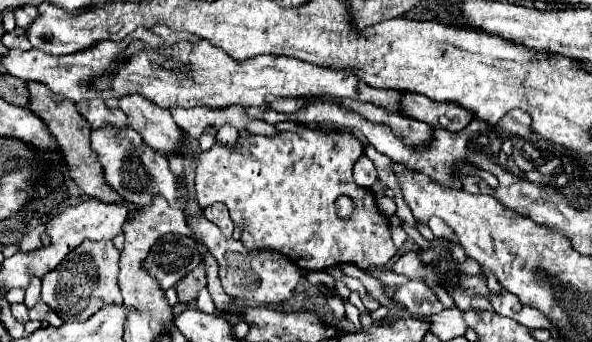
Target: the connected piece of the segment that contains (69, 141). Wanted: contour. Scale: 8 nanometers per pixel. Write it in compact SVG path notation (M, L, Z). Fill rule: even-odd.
M32 82L28 84L28 90L30 90L30 102L28 102L28 108L40 118L44 120L44 124L48 126L48 130L52 132L52 136L58 140L58 146L64 154L64 160L66 160L66 168L68 168L68 174L70 178L88 194L88 196L94 196L98 200L104 200L104 202L122 202L126 204L126 200L120 200L120 194L112 192L112 188L108 188L108 184L104 184L104 170L100 168L100 160L96 156L96 152L92 152L90 148L90 134L92 134L92 126L88 124L88 120L76 110L74 102L64 98L64 96L56 96L52 94L52 90L44 88L44 84L40 82Z

